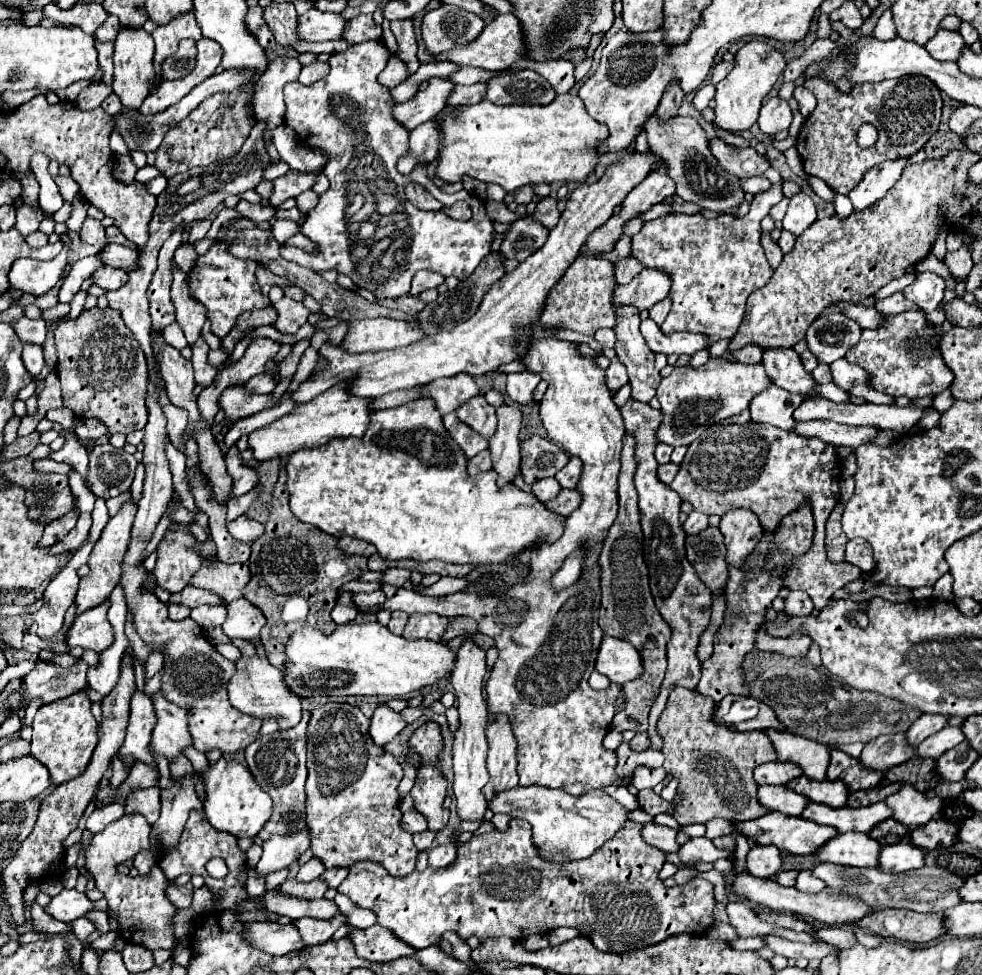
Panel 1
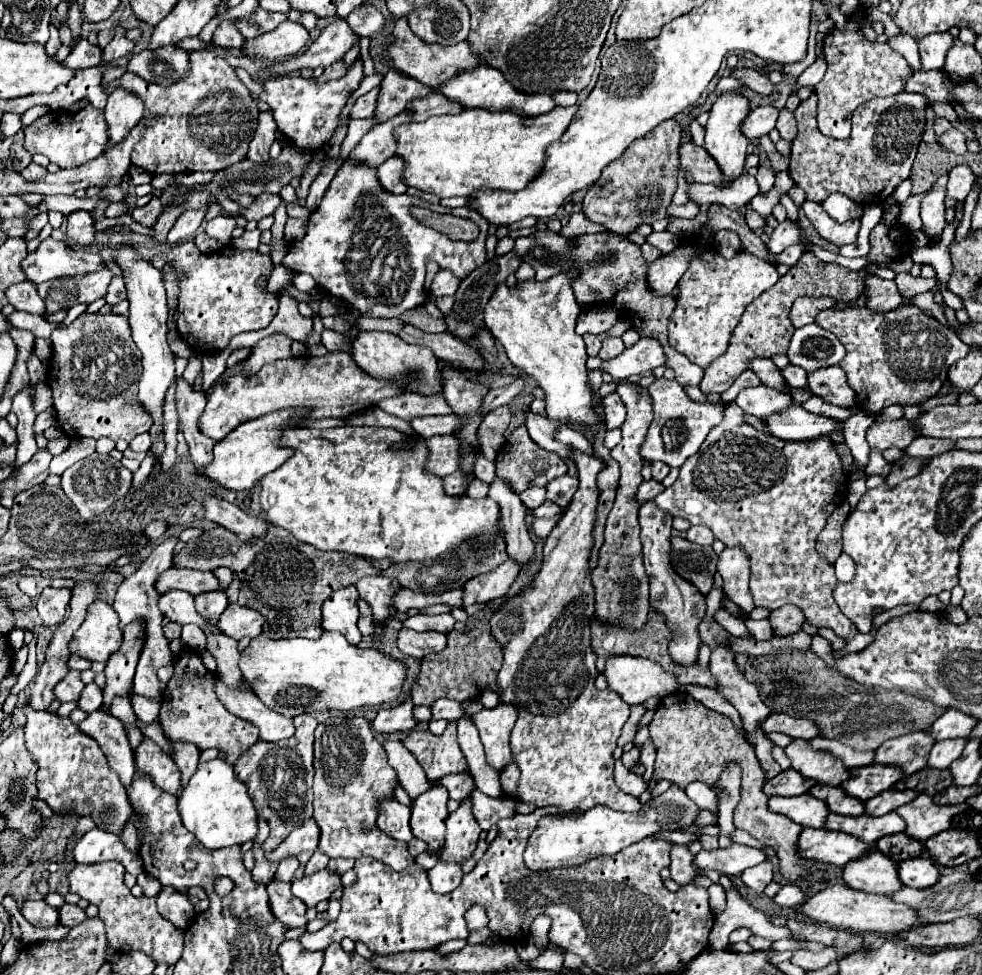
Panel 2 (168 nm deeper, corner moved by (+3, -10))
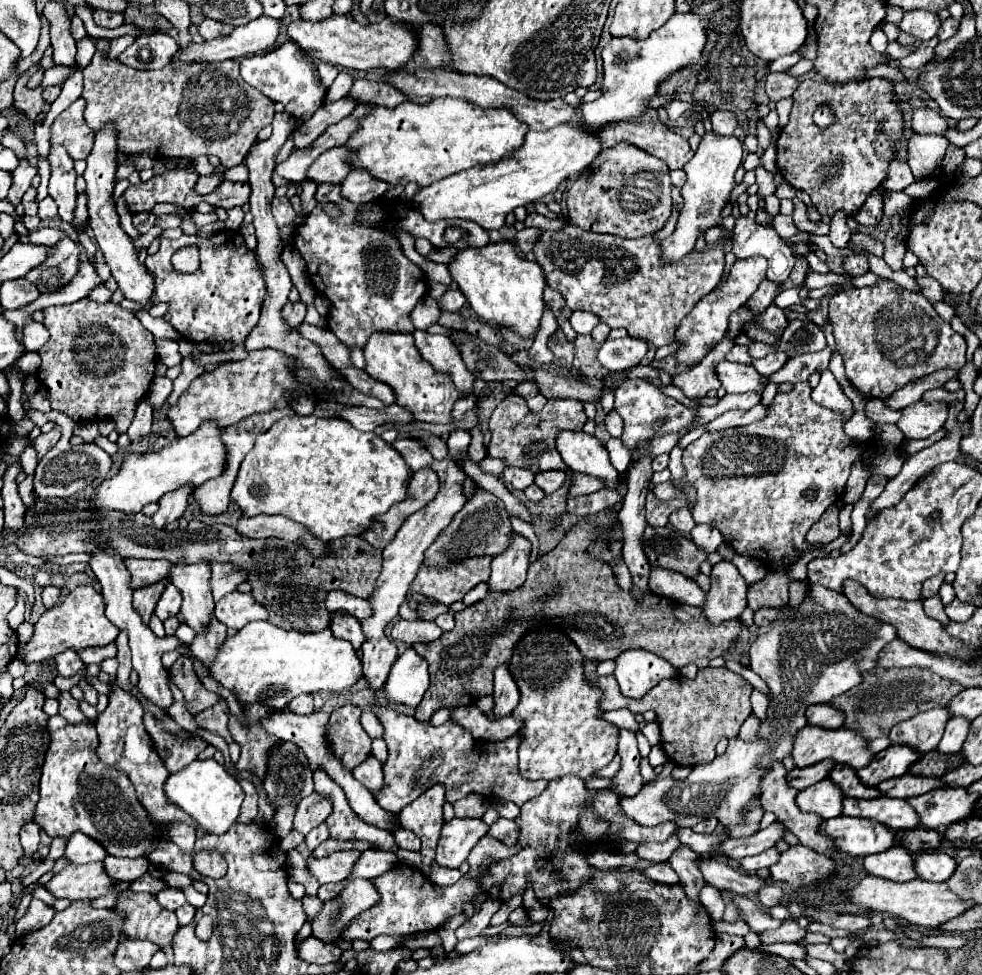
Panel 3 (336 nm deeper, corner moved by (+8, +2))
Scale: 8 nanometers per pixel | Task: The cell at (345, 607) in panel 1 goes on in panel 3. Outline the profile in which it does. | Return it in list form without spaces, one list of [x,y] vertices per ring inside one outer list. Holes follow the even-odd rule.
[[[331,613],[329,629],[333,631],[333,635],[339,635],[339,637],[351,641],[355,649],[359,649],[361,643],[363,643],[363,639],[365,639],[365,637],[361,635],[361,623],[359,623],[353,615],[349,615],[349,613],[345,613],[345,615]]]

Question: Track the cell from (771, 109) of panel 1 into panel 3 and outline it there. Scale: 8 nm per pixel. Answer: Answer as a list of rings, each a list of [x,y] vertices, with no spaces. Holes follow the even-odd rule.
[[[717,111],[717,113],[711,113],[711,123],[713,123],[713,129],[719,131],[719,135],[733,135],[739,121],[735,111]]]

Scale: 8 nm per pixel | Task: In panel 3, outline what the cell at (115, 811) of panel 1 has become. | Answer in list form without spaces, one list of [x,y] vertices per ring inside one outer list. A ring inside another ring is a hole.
[[[77,831],[71,835],[67,849],[65,849],[65,857],[75,863],[91,863],[91,861],[103,861],[107,857],[107,851],[101,843],[97,843],[95,839],[91,839],[89,835],[85,835],[83,831]]]

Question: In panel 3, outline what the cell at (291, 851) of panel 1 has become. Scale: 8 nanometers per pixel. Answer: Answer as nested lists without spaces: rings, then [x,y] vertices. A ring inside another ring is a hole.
[[[309,795],[305,797],[299,805],[297,805],[297,811],[295,811],[295,821],[293,821],[293,829],[307,835],[311,829],[319,827],[327,815],[331,813],[331,803],[329,799],[325,799],[323,795]]]

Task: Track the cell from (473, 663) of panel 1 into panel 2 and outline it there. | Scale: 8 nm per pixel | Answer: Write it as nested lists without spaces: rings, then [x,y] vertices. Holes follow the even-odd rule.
[[[470,799],[462,801],[460,809],[450,813],[446,819],[446,841],[440,853],[440,861],[462,865],[466,859],[470,859],[478,845],[480,831],[482,829],[470,811]]]

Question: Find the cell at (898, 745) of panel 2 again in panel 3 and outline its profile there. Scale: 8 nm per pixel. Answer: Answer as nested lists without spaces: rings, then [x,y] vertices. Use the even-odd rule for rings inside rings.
[[[945,709],[919,713],[907,721],[897,723],[897,727],[893,727],[889,733],[889,741],[891,745],[907,745],[919,753],[929,753],[941,741],[947,721],[949,713]]]

